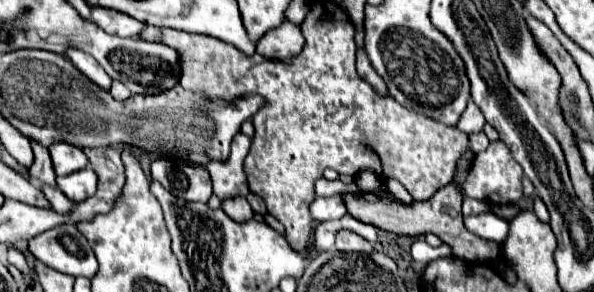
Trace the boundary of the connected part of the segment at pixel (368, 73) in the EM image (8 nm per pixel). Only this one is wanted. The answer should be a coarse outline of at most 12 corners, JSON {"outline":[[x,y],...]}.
{"outline":[[363,48],[357,50],[357,72],[379,94],[385,92],[383,78],[373,70]]}

